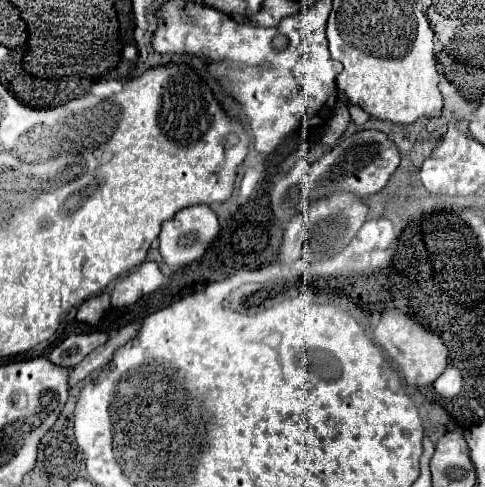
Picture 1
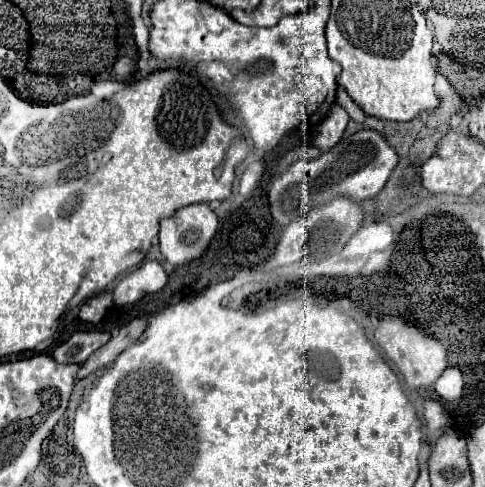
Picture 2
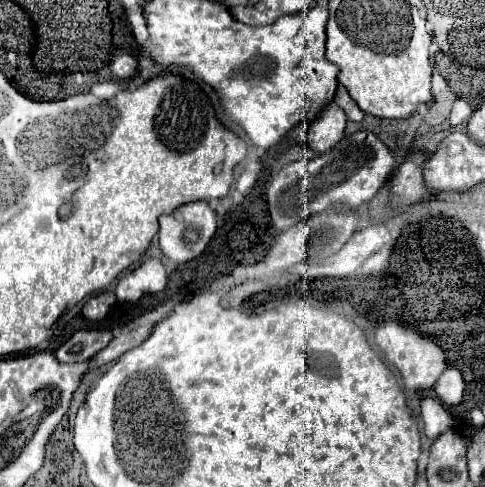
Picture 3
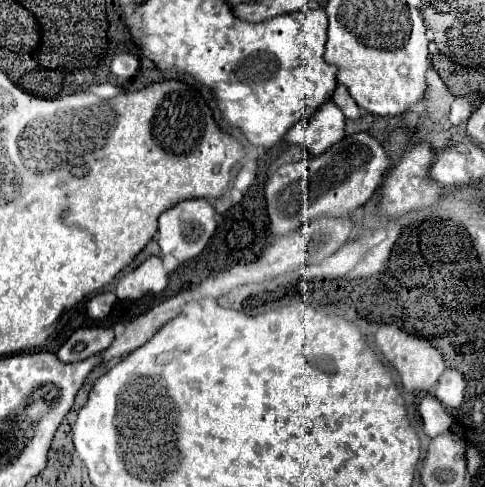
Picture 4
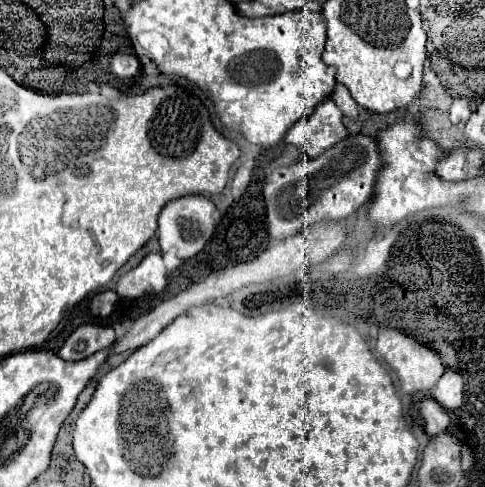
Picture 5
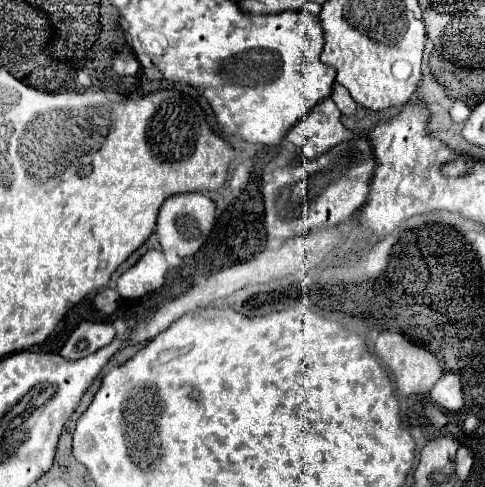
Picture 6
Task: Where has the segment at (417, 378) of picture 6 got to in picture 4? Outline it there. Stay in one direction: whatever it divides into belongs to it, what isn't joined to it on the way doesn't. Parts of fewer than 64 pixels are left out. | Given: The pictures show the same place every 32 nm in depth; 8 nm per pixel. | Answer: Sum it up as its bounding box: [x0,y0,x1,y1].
[376,324,446,392]

